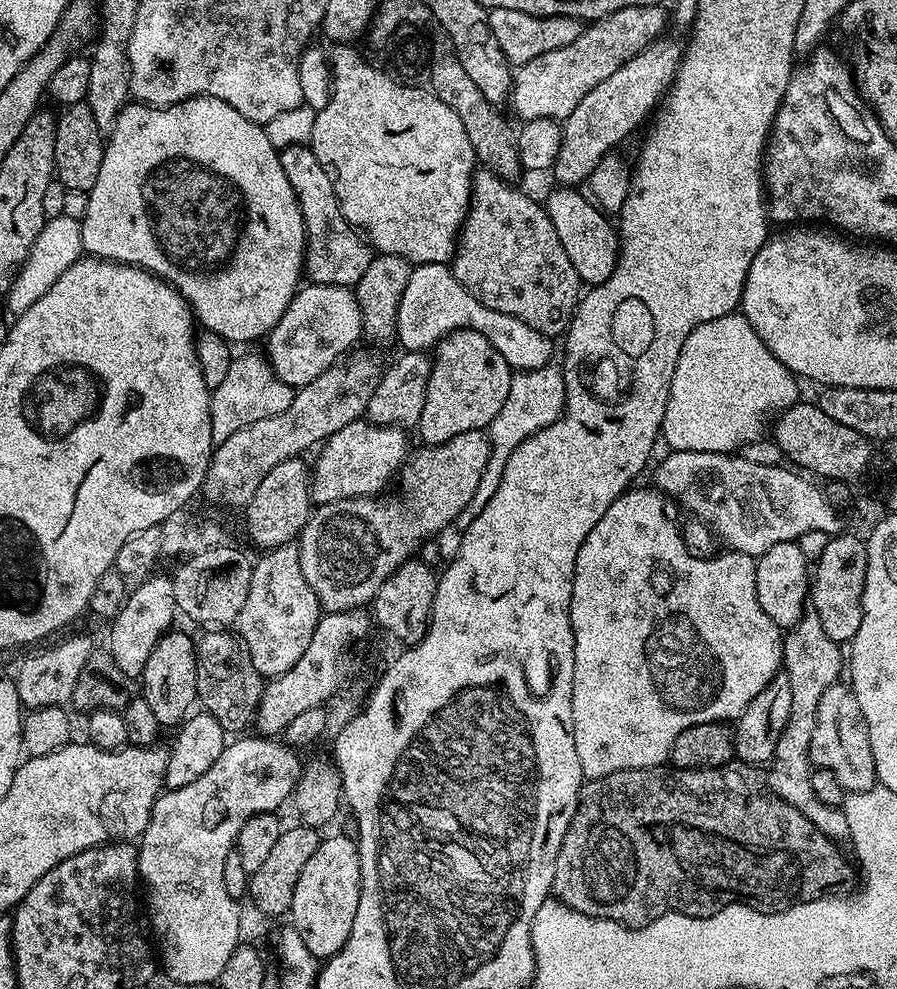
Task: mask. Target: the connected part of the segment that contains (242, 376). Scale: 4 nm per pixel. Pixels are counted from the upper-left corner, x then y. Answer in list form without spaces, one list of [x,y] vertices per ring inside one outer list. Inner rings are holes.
[[[248,352],[245,356],[237,355],[222,386],[211,389],[210,418],[213,441],[230,438],[234,430],[242,430],[242,426],[250,426],[250,422],[258,422],[258,418],[282,414],[282,410],[292,404],[294,388],[280,380],[269,361],[261,353],[260,356],[256,352]]]

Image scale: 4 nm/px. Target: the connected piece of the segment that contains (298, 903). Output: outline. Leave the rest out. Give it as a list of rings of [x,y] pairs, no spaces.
[[[327,836],[321,839],[318,850],[314,850],[314,858],[306,862],[302,874],[298,874],[298,886],[294,886],[294,898],[290,909],[291,927],[295,928],[298,938],[306,942],[306,950],[317,958],[327,958],[338,954],[342,946],[346,946],[346,938],[350,938],[350,930],[354,930],[354,914],[358,914],[358,898],[360,897],[360,845],[348,836]]]

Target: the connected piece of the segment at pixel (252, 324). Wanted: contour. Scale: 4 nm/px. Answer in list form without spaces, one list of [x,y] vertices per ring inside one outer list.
[[[191,96],[166,108],[150,104],[129,102],[118,114],[106,136],[102,170],[98,170],[98,182],[88,191],[86,214],[80,221],[80,233],[84,243],[83,251],[90,256],[114,260],[117,264],[132,264],[136,268],[147,268],[149,272],[165,280],[184,295],[184,301],[192,307],[192,315],[201,329],[218,334],[233,345],[244,344],[247,340],[267,337],[269,332],[285,314],[290,302],[301,287],[304,271],[304,253],[308,243],[306,226],[294,186],[286,178],[286,170],[280,161],[279,151],[267,137],[265,129],[259,124],[242,118],[234,106],[213,96]]]

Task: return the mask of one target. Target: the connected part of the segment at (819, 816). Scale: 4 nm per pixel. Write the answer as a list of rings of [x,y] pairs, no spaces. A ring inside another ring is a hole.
[[[810,606],[805,607],[802,618],[793,628],[787,629],[782,636],[784,642],[783,675],[790,682],[790,718],[786,718],[786,730],[782,730],[782,738],[778,738],[770,763],[767,765],[768,784],[779,800],[790,802],[794,810],[806,814],[822,834],[831,836],[840,842],[848,836],[848,823],[843,807],[826,806],[826,802],[818,802],[814,794],[814,786],[810,786],[812,769],[810,758],[810,738],[814,738],[814,726],[818,722],[818,702],[822,702],[822,694],[830,690],[841,679],[840,671],[845,671],[846,660],[840,657],[841,645],[835,644],[826,634],[818,614]]]

